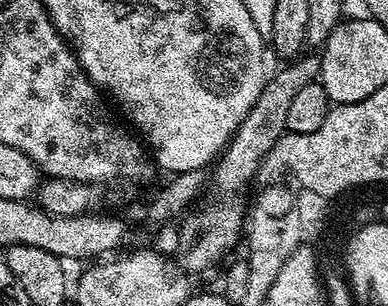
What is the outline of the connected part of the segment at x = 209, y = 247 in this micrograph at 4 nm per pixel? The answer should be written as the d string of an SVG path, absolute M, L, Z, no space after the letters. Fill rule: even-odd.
M321 55L305 56L282 66L275 76L273 73L267 79L265 86L260 90L260 98L256 98L252 110L248 110L244 122L234 131L230 143L226 145L220 159L213 165L213 168L215 167L214 172L212 168L214 193L211 194L210 200L203 199L202 208L195 207L177 225L179 226L178 256L188 271L202 272L205 268L212 267L217 260L224 259L237 244L239 247L244 236L244 221L248 216L248 204L247 201L242 201L241 192L249 190L254 175L257 177L261 173L266 155L272 151L274 143L286 132L288 105L291 104L292 98L296 98L297 92L302 87L315 83L322 75Z

